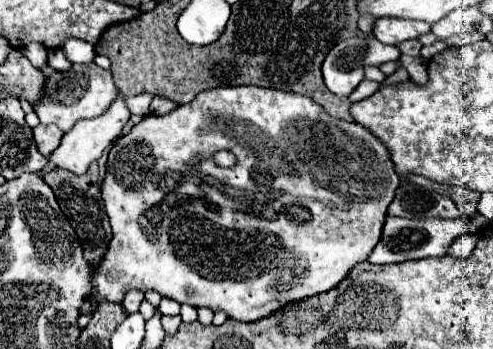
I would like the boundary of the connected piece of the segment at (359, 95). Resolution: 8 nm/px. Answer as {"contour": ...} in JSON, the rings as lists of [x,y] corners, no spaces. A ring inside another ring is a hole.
{"contour":[[[363,80],[363,82],[349,94],[349,98],[351,98],[351,102],[361,102],[361,100],[373,96],[377,90],[379,90],[379,84],[377,84],[377,82]]]}

